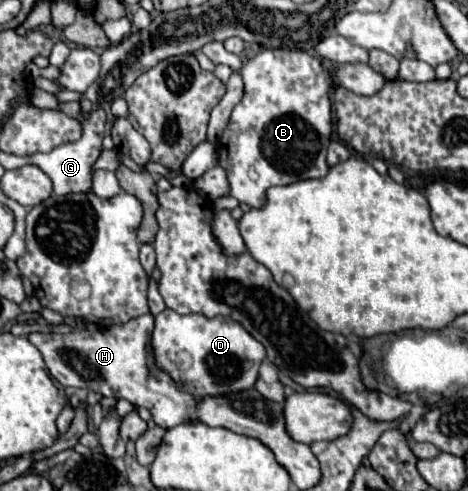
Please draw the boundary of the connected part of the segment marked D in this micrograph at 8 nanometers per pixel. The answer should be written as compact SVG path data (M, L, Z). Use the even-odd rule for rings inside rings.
M164 309L156 315L156 327L152 331L154 363L160 371L168 373L194 399L224 397L230 393L252 389L258 379L260 363L266 359L266 349L256 341L238 321L216 315L212 319L190 313L180 315L172 309Z

